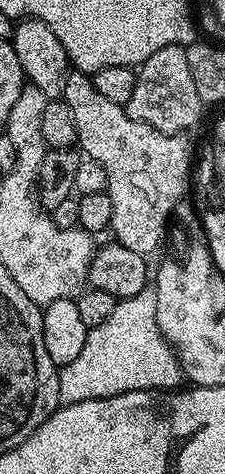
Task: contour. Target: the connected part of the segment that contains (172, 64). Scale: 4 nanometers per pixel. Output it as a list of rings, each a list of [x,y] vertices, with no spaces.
[[[165,45],[156,51],[156,55],[148,55],[148,59],[136,69],[138,78],[136,79],[136,88],[132,91],[132,99],[128,99],[125,105],[126,113],[134,120],[140,123],[146,123],[154,127],[157,131],[164,133],[182,133],[189,134],[190,128],[202,117],[204,106],[200,99],[200,94],[196,91],[196,83],[192,80],[192,71],[188,67],[188,55],[184,45]]]

